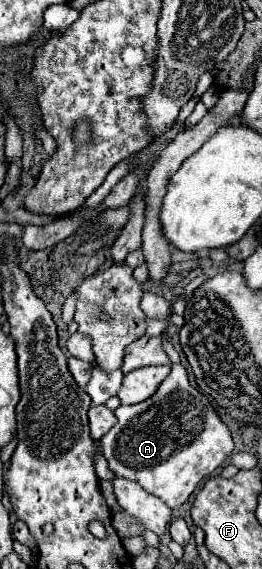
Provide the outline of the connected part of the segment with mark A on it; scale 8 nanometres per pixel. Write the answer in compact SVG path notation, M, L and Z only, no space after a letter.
M180 363L172 365L170 375L152 399L138 405L120 405L114 413L118 423L100 441L110 469L116 477L138 481L172 509L186 503L198 483L212 475L234 447L230 429L220 421L208 397L190 385L186 369Z

